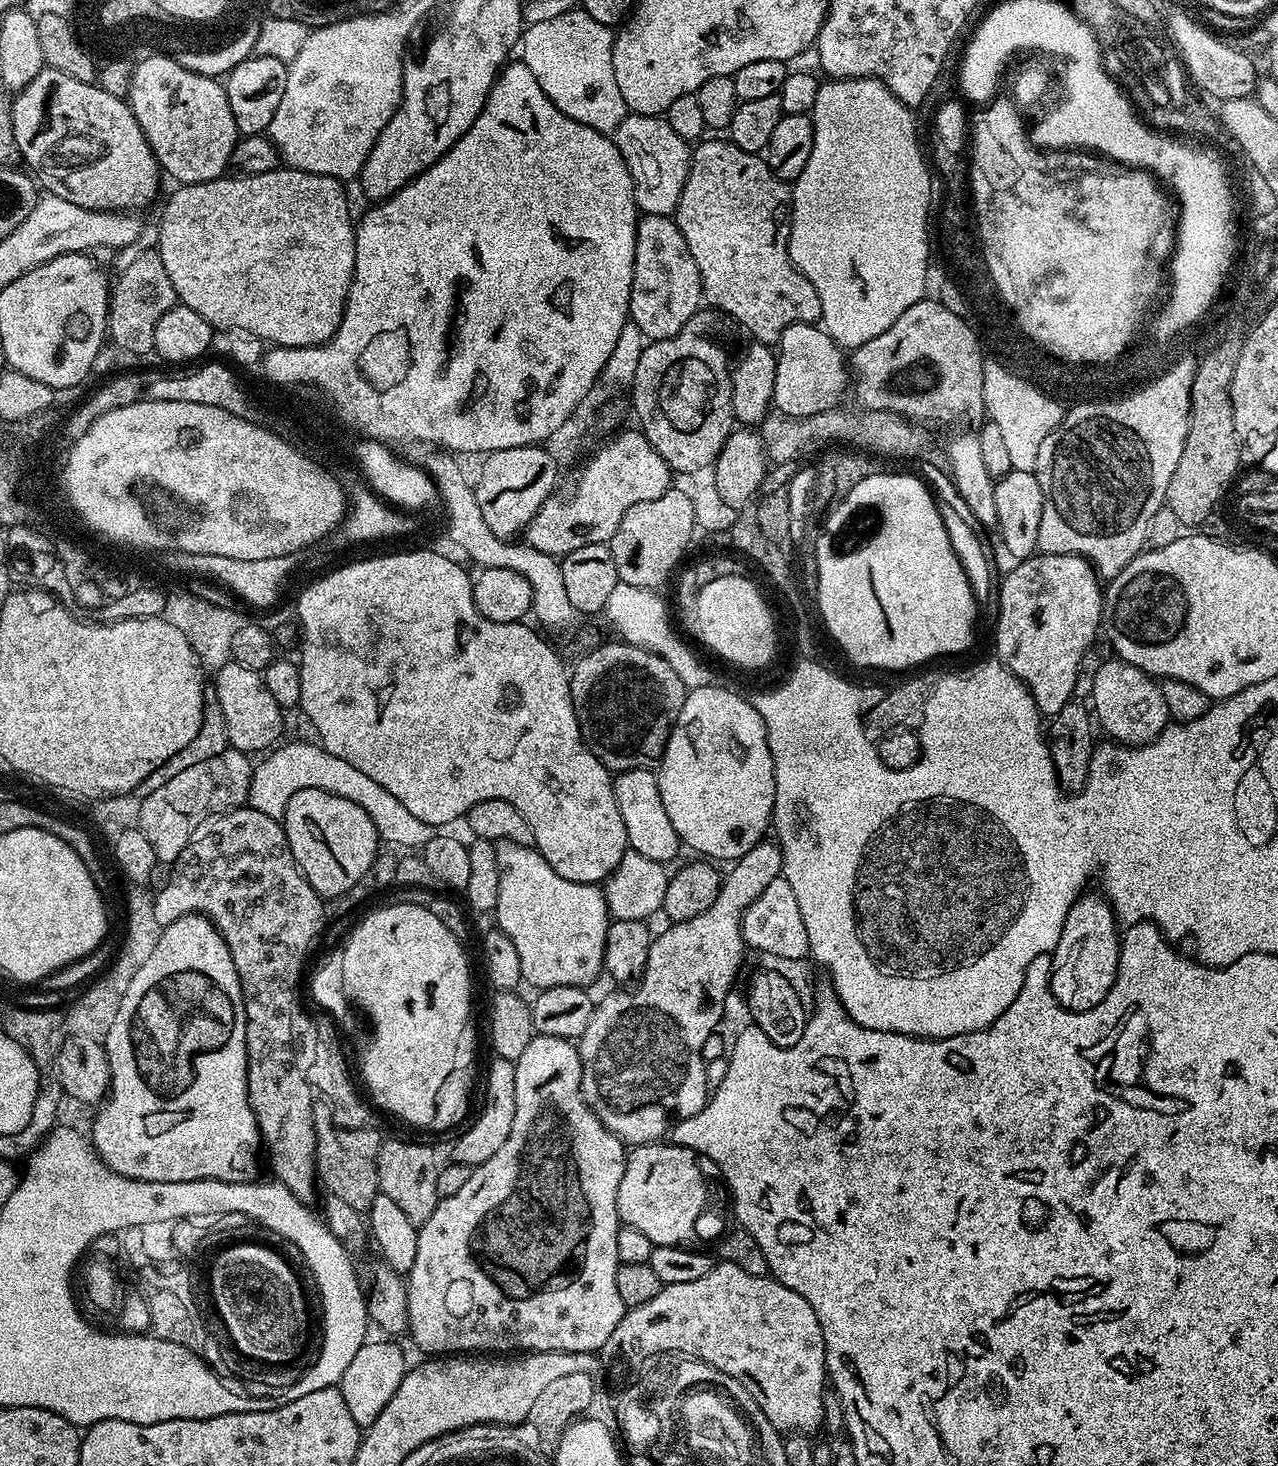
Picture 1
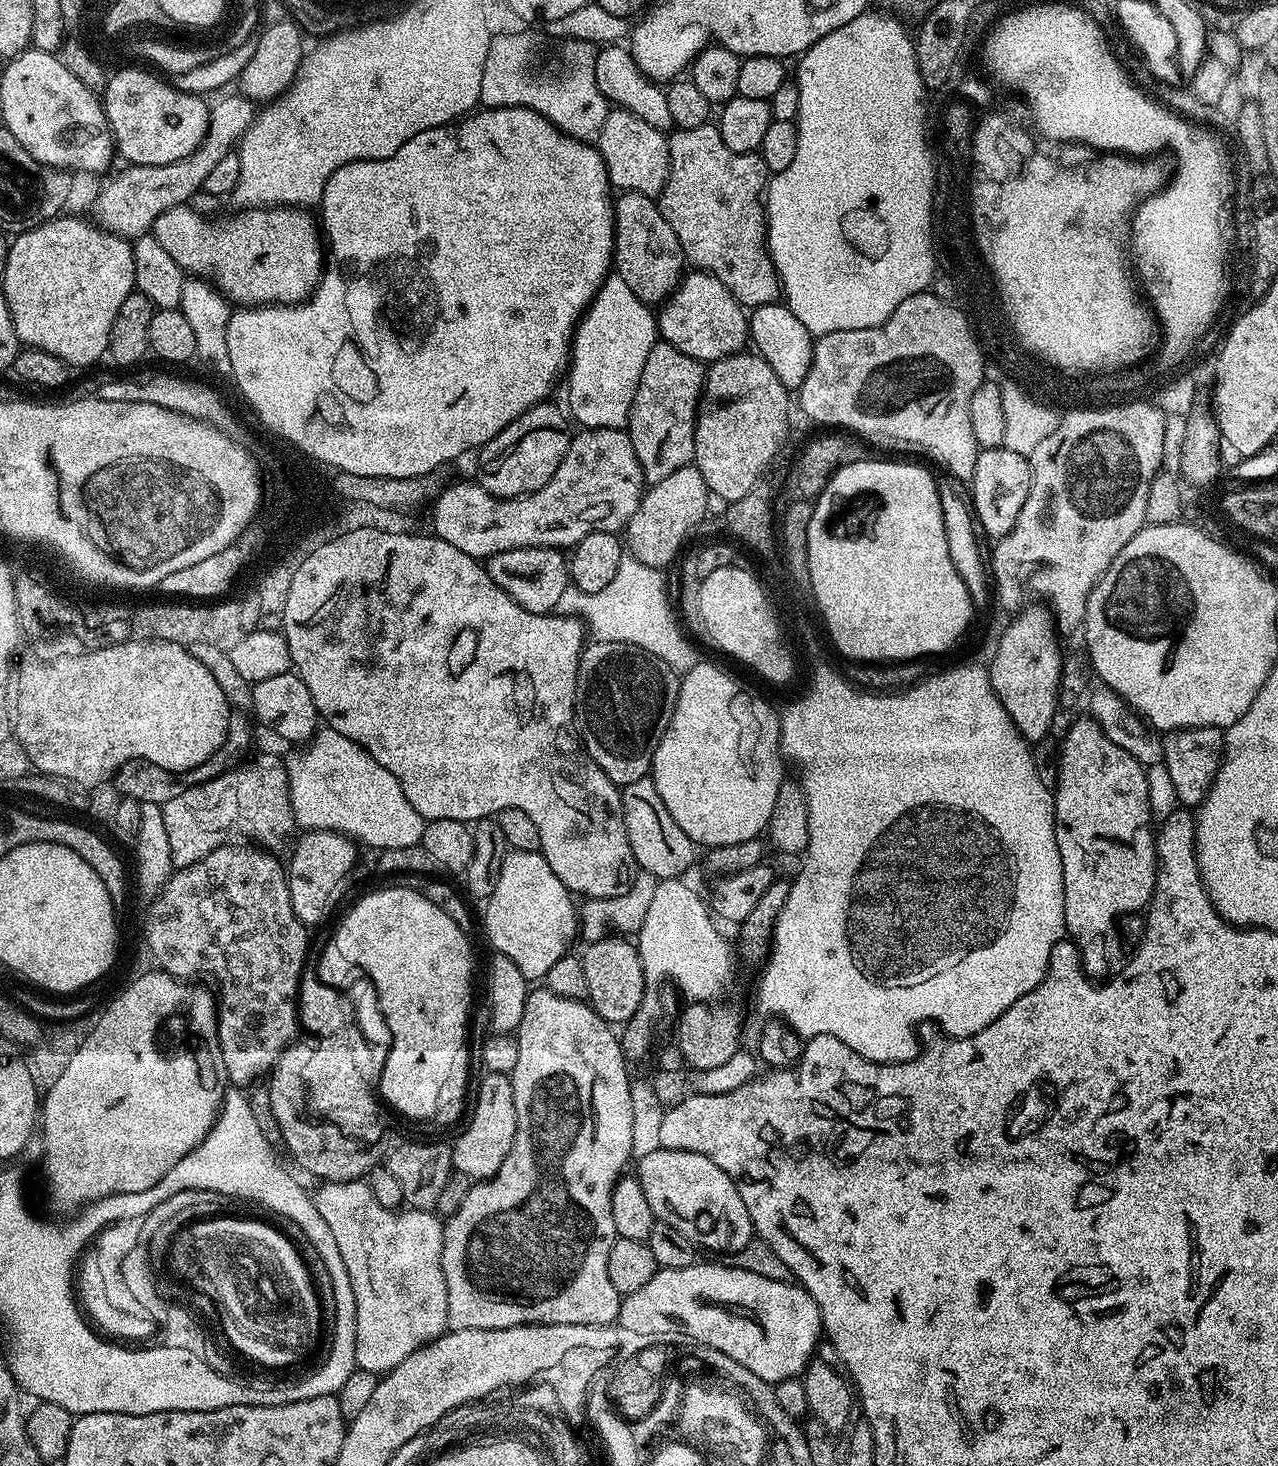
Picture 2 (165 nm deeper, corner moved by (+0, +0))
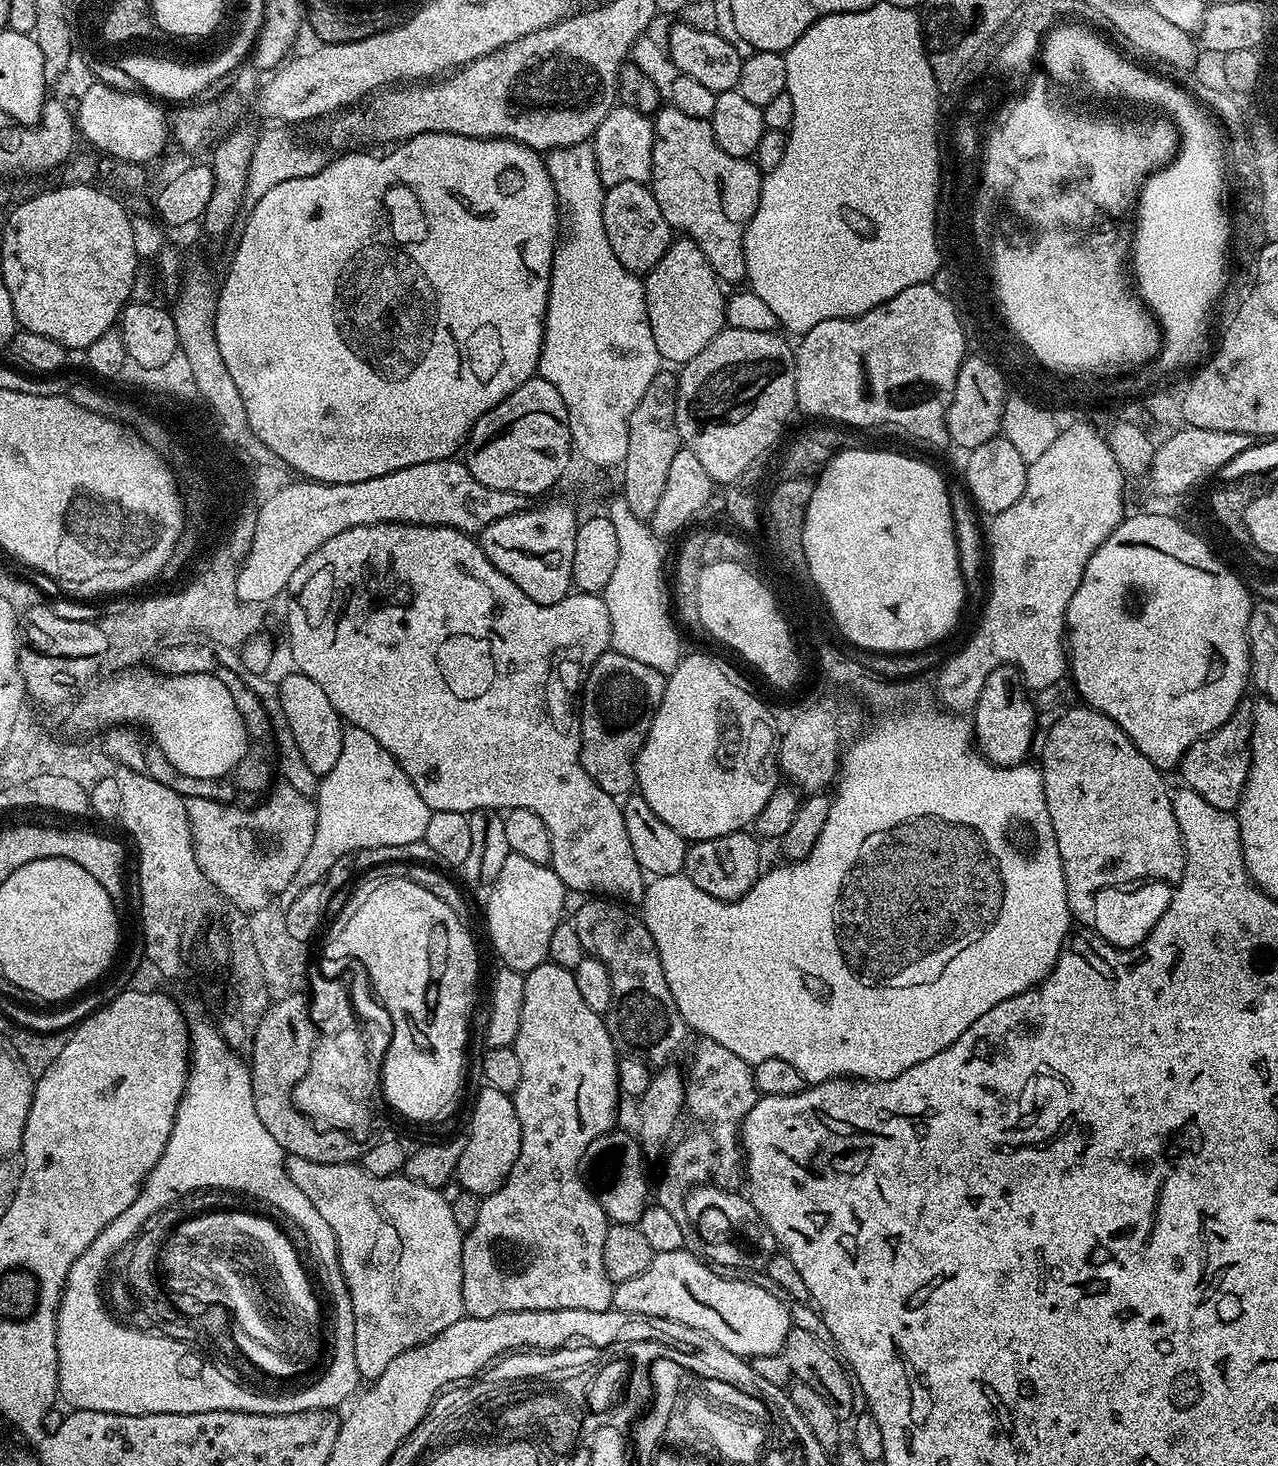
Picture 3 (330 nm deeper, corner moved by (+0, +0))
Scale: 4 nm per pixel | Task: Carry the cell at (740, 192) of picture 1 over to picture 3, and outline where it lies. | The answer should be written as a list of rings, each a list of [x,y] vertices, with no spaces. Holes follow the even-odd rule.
[[[671,106],[661,107],[655,113],[654,154],[652,155],[652,178],[650,187],[658,202],[658,210],[662,210],[662,218],[673,230],[680,228],[687,239],[694,241],[702,250],[702,254],[712,263],[721,281],[736,284],[745,279],[746,258],[744,257],[744,231],[756,213],[760,201],[762,173],[751,159],[734,154],[726,154],[722,146],[714,138],[714,130],[709,121],[702,118],[690,118],[690,114],[682,114],[682,110]]]

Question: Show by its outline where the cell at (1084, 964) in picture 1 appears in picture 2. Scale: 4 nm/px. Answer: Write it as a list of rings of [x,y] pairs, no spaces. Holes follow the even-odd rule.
[[[1091,718],[1076,720],[1069,726],[1068,733],[1065,734],[1064,741],[1060,744],[1060,765],[1056,768],[1056,788],[1054,784],[1054,799],[1052,801],[1052,805],[1054,806],[1054,818],[1056,819],[1056,841],[1058,842],[1058,854],[1060,855],[1060,865],[1062,866],[1062,886],[1064,887],[1064,926],[1072,943],[1075,944],[1076,949],[1080,951],[1080,962],[1084,965],[1085,972],[1093,978],[1108,978],[1113,974],[1119,973],[1120,969],[1123,968],[1126,963],[1126,952],[1124,956],[1124,944],[1120,941],[1120,932],[1116,929],[1115,920],[1118,919],[1119,916],[1128,916],[1131,912],[1143,913],[1145,909],[1147,909],[1148,905],[1152,903],[1152,895],[1154,894],[1154,886],[1156,885],[1156,834],[1154,831],[1154,813],[1152,810],[1152,803],[1150,802],[1150,790],[1148,789],[1148,774],[1146,768],[1136,761],[1134,757],[1131,757],[1126,750],[1122,750],[1120,746],[1116,746],[1114,742],[1112,742],[1103,732],[1103,728],[1098,721]]]

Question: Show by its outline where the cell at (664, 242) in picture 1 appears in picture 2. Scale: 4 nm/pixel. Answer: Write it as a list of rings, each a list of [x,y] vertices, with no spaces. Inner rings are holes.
[[[620,192],[614,200],[614,268],[619,276],[638,294],[642,303],[649,306],[659,305],[667,301],[685,275],[686,257],[678,242],[678,234],[664,217],[659,203],[651,196],[643,196],[637,192]]]

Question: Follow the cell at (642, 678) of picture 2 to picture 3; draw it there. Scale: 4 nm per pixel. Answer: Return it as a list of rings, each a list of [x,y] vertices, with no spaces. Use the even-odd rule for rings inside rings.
[[[609,650],[592,664],[582,685],[580,714],[580,761],[590,778],[606,794],[624,798],[637,787],[636,757],[644,749],[654,714],[662,702],[665,673],[646,662]]]

